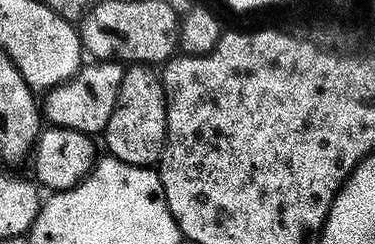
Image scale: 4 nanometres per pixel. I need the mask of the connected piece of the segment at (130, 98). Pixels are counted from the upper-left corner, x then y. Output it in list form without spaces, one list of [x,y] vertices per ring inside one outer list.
[[[133,64],[126,69],[123,80],[119,84],[119,96],[115,100],[115,108],[111,112],[111,120],[107,120],[103,131],[105,146],[110,155],[132,166],[153,168],[161,161],[161,151],[165,149],[165,90],[161,86],[160,77],[153,74],[148,65]]]

